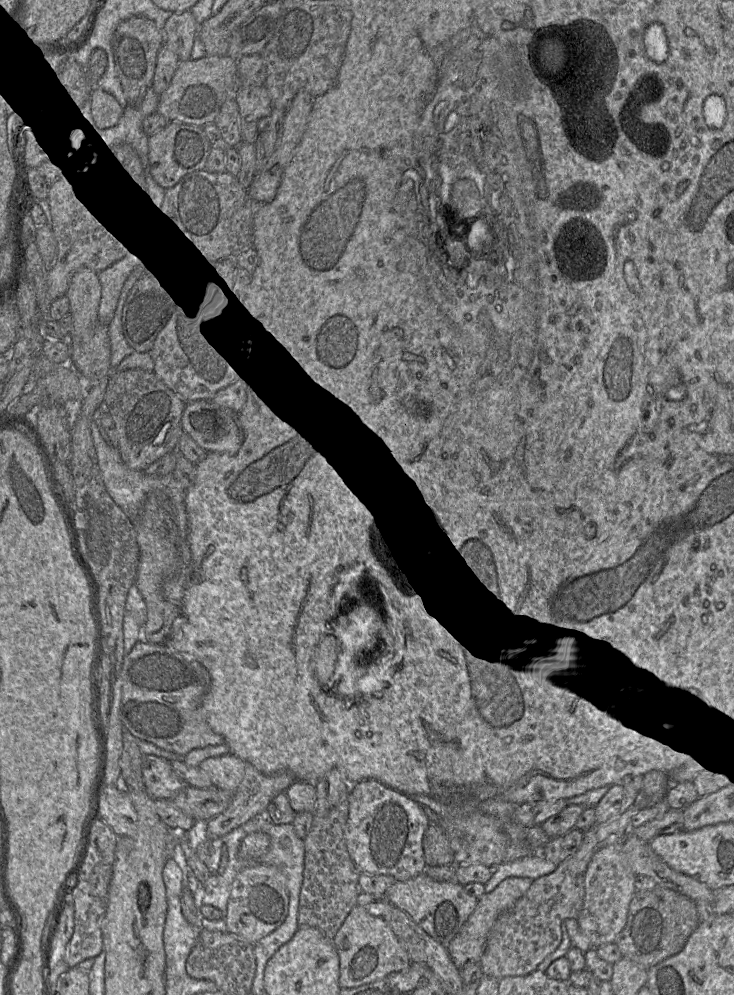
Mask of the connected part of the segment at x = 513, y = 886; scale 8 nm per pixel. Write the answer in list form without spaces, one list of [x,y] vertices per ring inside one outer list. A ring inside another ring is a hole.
[[[508,877],[501,881],[494,890],[488,893],[485,892],[478,899],[474,911],[447,947],[451,960],[459,970],[468,961],[480,962],[489,932],[496,919],[516,904],[530,888],[533,880],[534,879],[528,877]]]

